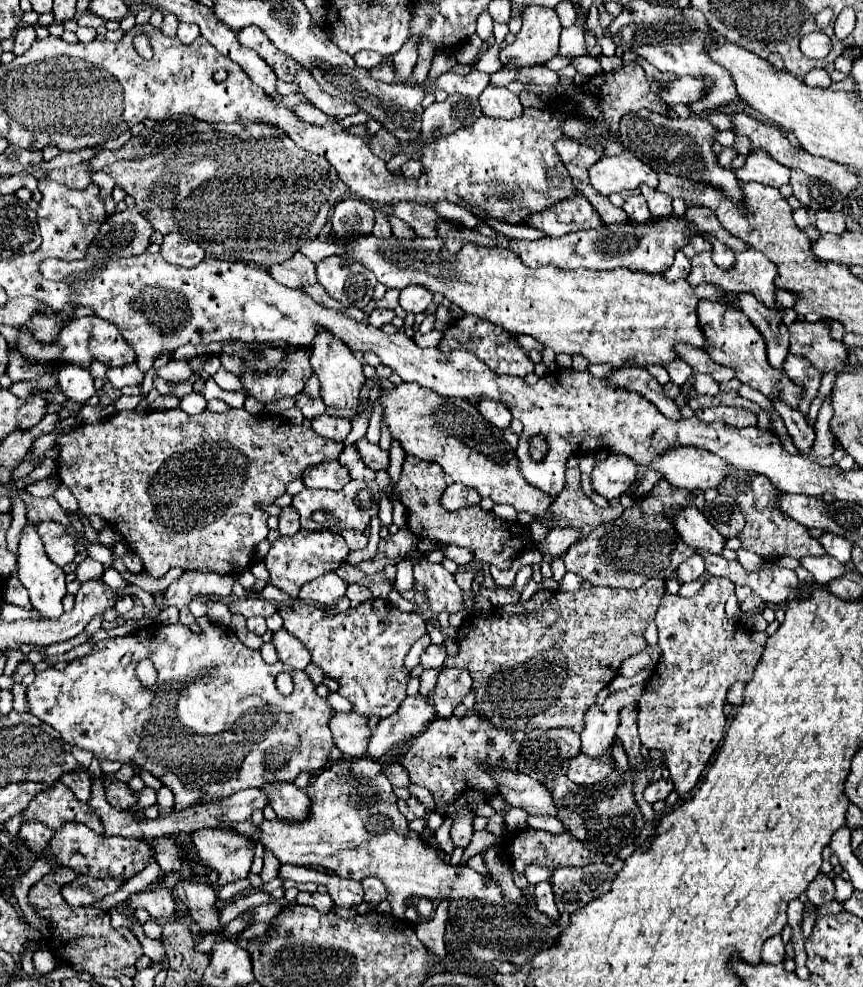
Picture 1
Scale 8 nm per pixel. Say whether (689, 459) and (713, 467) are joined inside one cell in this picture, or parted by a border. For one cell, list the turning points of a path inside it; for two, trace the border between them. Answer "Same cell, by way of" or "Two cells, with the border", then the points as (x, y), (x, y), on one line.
Same cell, by way of (699, 471)

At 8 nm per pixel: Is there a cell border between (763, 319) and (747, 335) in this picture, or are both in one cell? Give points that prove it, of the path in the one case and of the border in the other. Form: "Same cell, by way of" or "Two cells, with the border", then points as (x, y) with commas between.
Two cells, with the border (740, 310), (748, 316), (748, 319), (752, 321), (756, 329), (762, 334), (766, 342), (767, 358), (770, 365), (776, 369), (782, 368)

